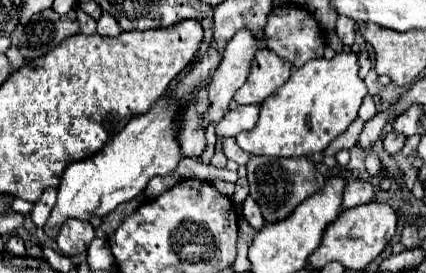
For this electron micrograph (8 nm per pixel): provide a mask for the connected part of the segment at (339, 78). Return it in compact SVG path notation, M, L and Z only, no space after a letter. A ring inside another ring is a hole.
M354 52L336 54L332 60L326 60L326 58L310 60L308 64L304 64L302 68L298 68L288 78L288 82L282 88L278 88L272 96L268 96L262 102L258 124L250 132L244 132L244 134L236 136L238 146L244 152L250 152L254 156L274 156L274 158L310 156L310 154L322 152L358 116L360 104L362 104L364 96L368 94L366 92L366 84L358 76L358 70L360 70L360 66L358 66L358 54L354 54Z

